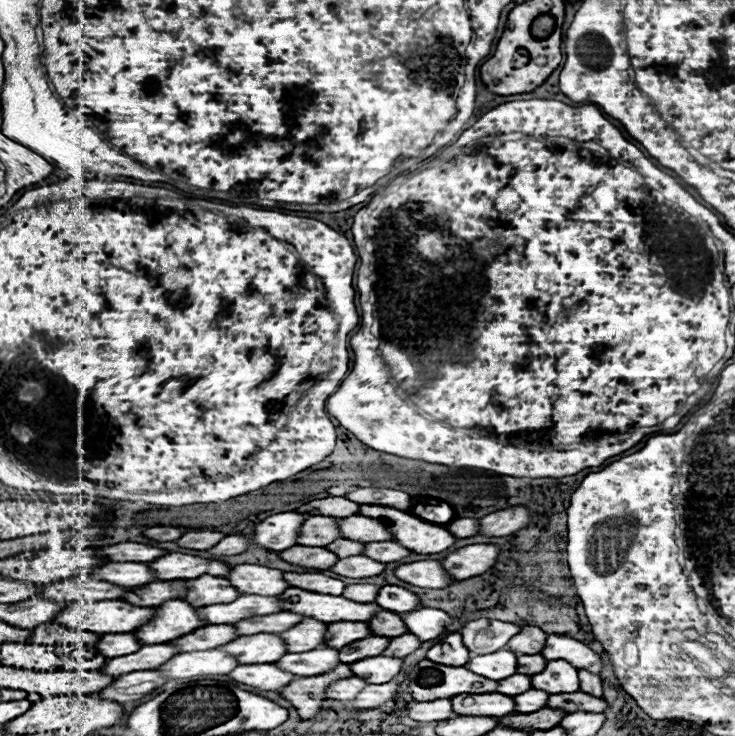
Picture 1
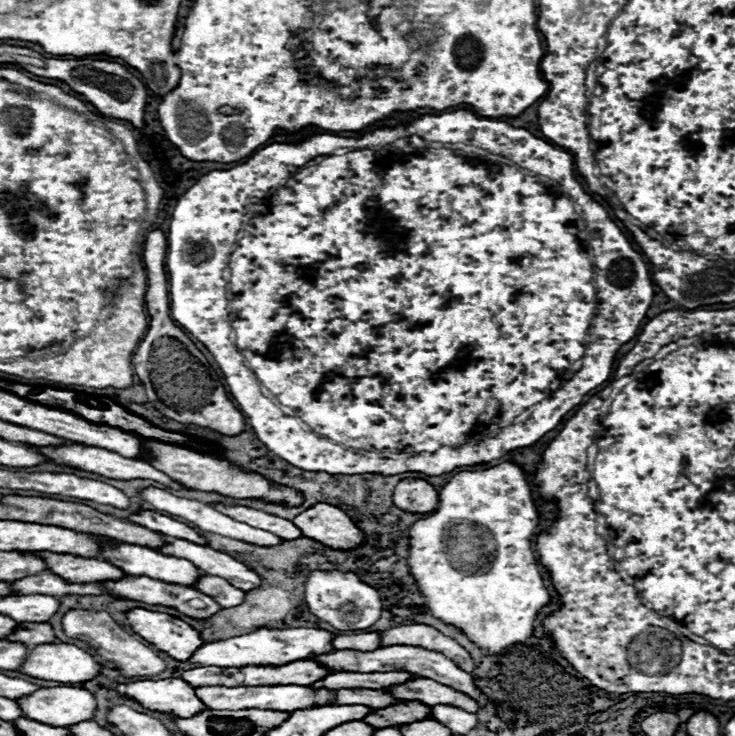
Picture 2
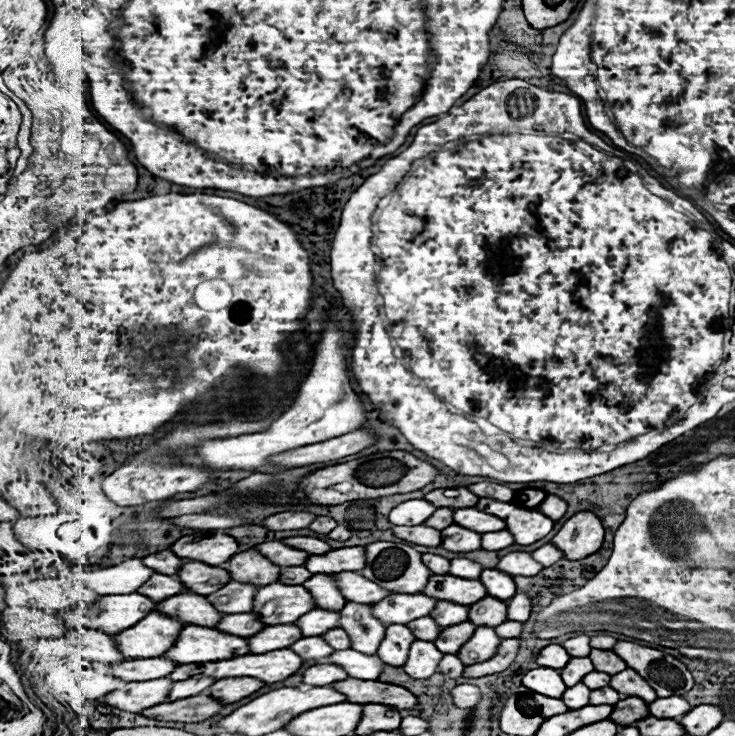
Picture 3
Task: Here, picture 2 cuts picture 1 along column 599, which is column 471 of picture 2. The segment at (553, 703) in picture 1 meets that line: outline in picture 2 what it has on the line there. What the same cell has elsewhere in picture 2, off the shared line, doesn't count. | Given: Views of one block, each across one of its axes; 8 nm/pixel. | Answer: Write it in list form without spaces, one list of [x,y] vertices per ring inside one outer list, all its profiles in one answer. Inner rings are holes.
[[[416,678],[408,684],[400,684],[396,688],[388,688],[386,692],[396,692],[396,696],[400,696],[400,700],[424,700],[424,704],[428,706],[436,706],[438,704],[446,704],[458,706],[458,708],[466,708],[466,712],[478,712],[478,702],[472,700],[470,696],[456,692],[454,688],[448,688],[436,680],[430,678]]]

